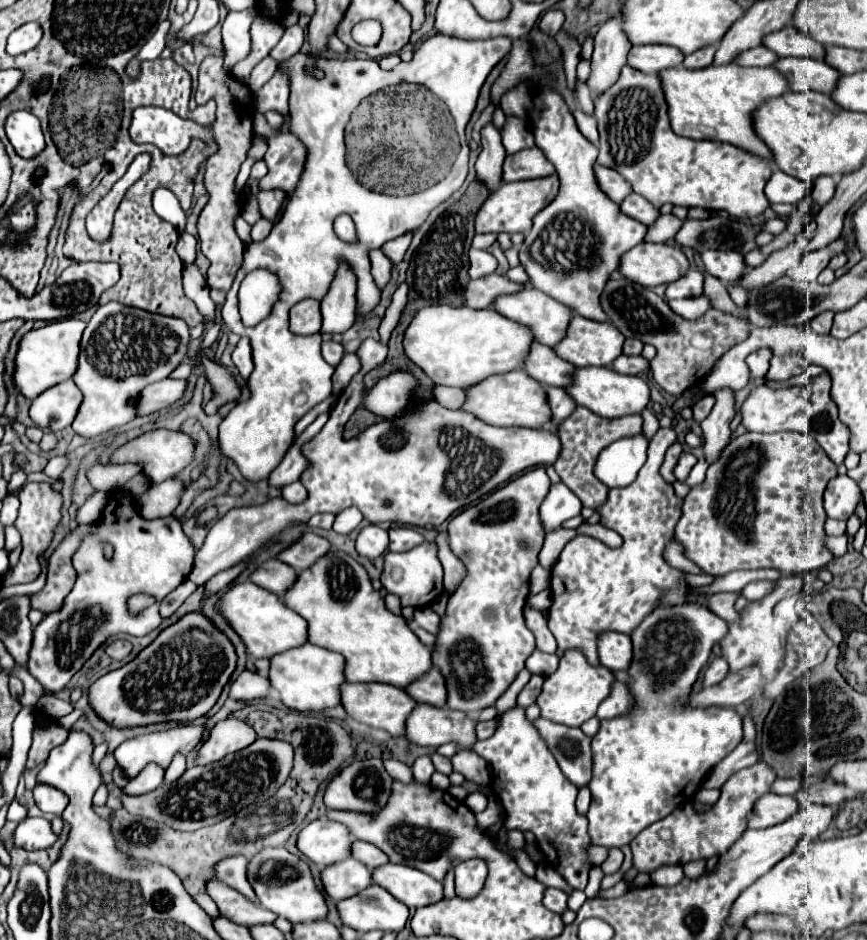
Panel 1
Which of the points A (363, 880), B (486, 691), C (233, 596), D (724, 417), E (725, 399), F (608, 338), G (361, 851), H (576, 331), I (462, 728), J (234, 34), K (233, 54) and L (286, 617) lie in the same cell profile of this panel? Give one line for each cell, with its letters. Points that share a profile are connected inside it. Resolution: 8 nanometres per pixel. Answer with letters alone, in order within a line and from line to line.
A
B
C L
D E
F H
G
I
J K

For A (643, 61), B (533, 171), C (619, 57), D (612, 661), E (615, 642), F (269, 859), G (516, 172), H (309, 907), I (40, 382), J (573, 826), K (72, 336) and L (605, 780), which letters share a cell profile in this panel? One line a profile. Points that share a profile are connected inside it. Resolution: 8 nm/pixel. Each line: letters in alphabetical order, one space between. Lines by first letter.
A
B G
C
D E
F H
I K
J
L

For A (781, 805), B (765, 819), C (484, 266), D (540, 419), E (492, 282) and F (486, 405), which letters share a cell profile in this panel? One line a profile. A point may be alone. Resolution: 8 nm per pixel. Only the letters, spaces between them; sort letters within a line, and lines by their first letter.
A B
C
D F
E

